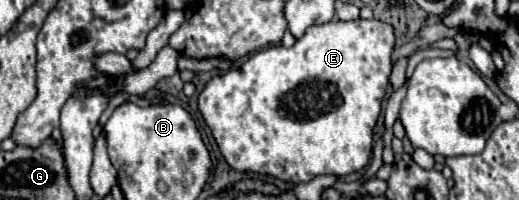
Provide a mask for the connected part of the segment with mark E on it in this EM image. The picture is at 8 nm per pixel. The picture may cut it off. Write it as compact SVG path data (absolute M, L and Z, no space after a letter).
M333 19L323 25L313 25L307 29L307 33L301 39L295 41L293 47L287 49L283 45L277 45L277 47L261 49L253 53L245 63L233 67L233 71L213 77L199 95L199 111L203 119L207 121L207 125L211 127L225 161L241 173L247 171L247 173L257 173L257 175L271 175L271 177L277 177L289 183L307 183L317 175L349 175L369 165L371 147L373 147L373 130L379 119L379 113L381 113L381 103L383 103L383 97L389 85L389 75L393 69L393 61L391 61L393 47L395 47L393 27L377 19L355 19L355 21Z

